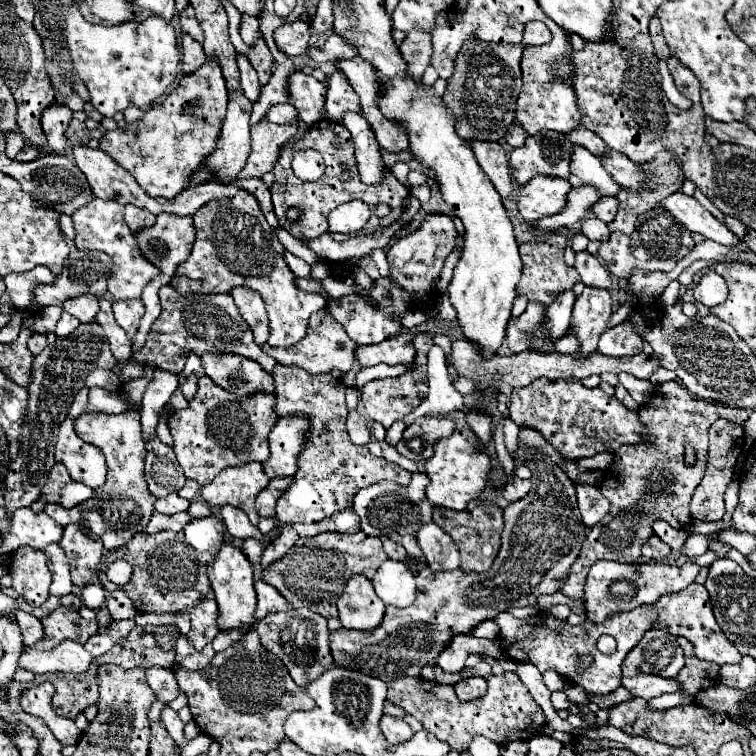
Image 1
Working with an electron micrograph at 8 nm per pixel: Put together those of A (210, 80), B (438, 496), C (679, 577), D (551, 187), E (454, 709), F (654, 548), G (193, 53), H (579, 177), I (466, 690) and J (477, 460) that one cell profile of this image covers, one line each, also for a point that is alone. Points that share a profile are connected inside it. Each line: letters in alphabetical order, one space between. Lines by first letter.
A
B J
C
D
E
F
G
H
I

